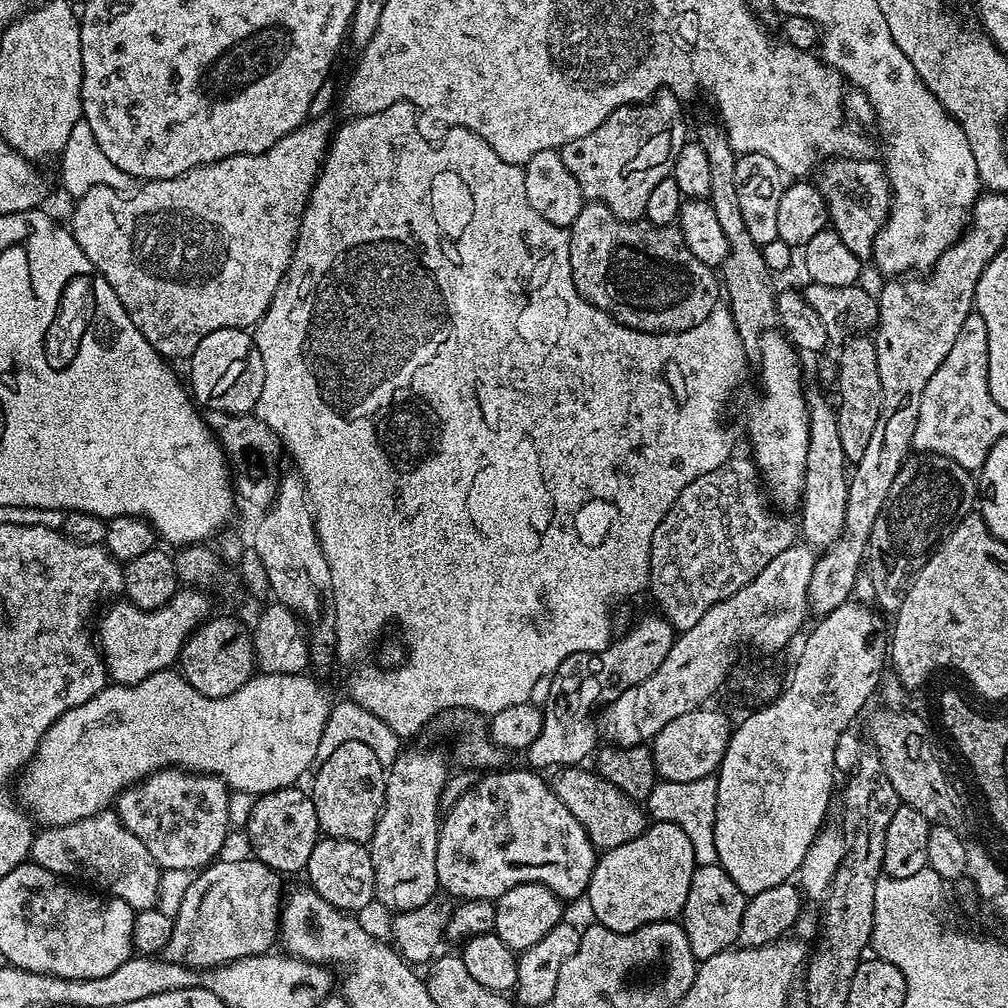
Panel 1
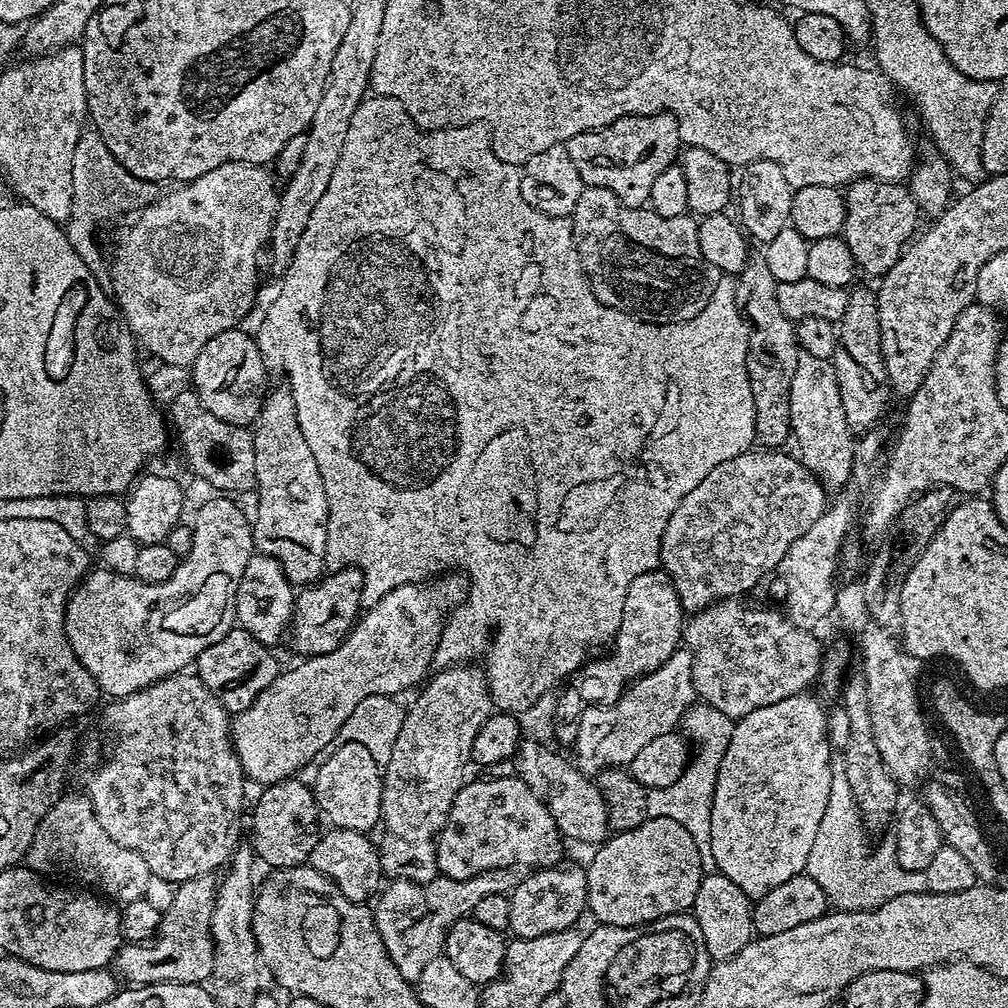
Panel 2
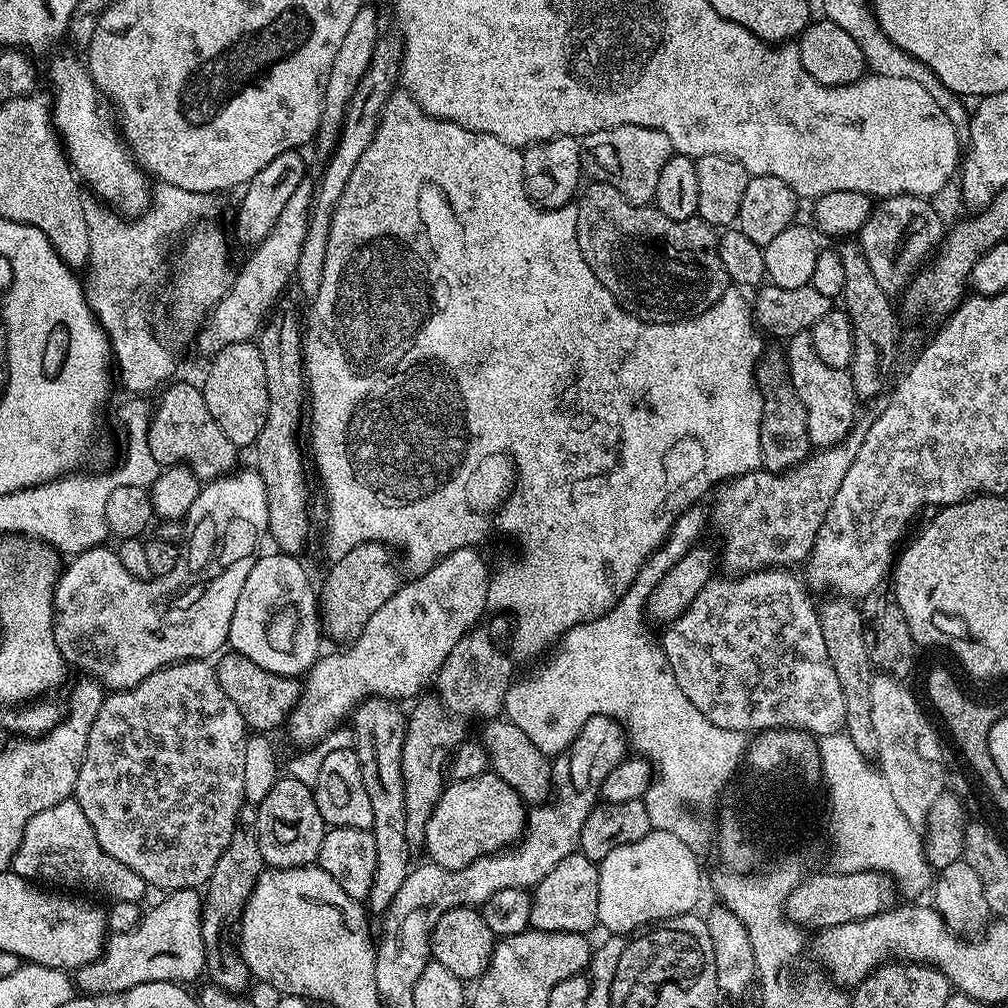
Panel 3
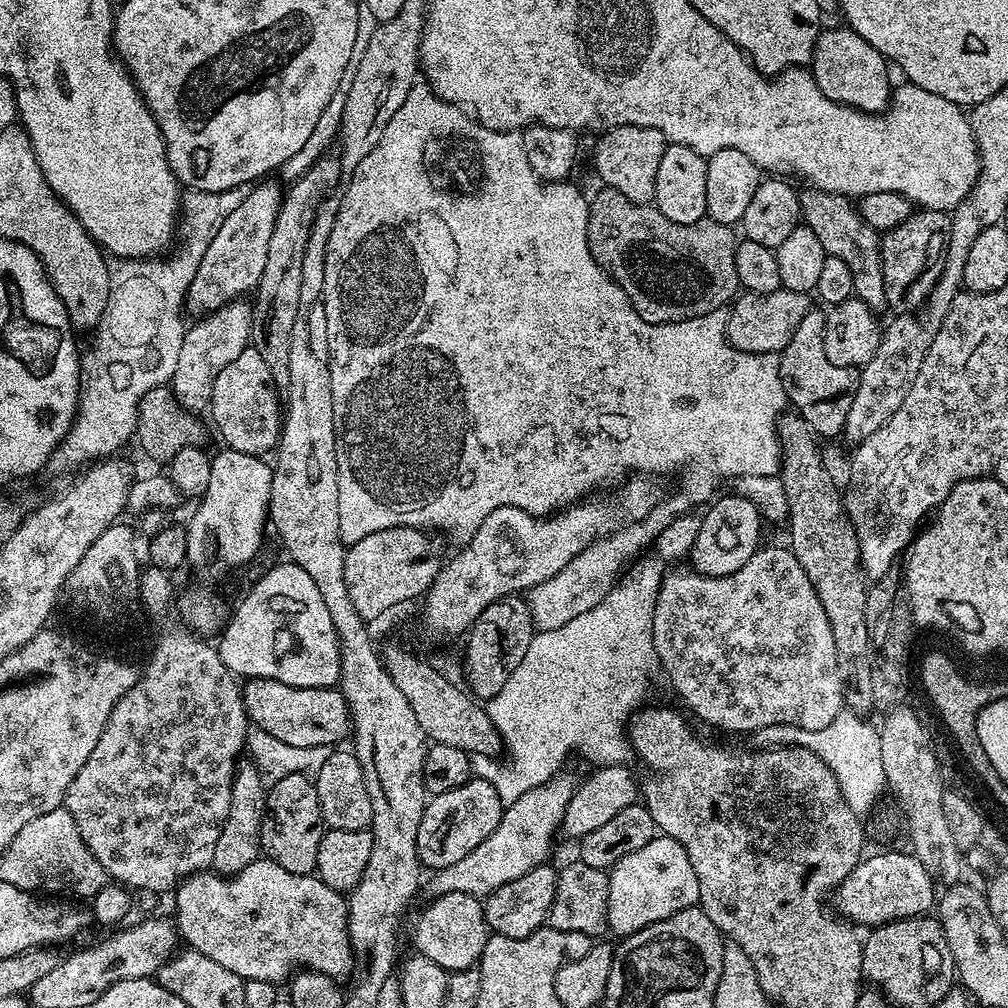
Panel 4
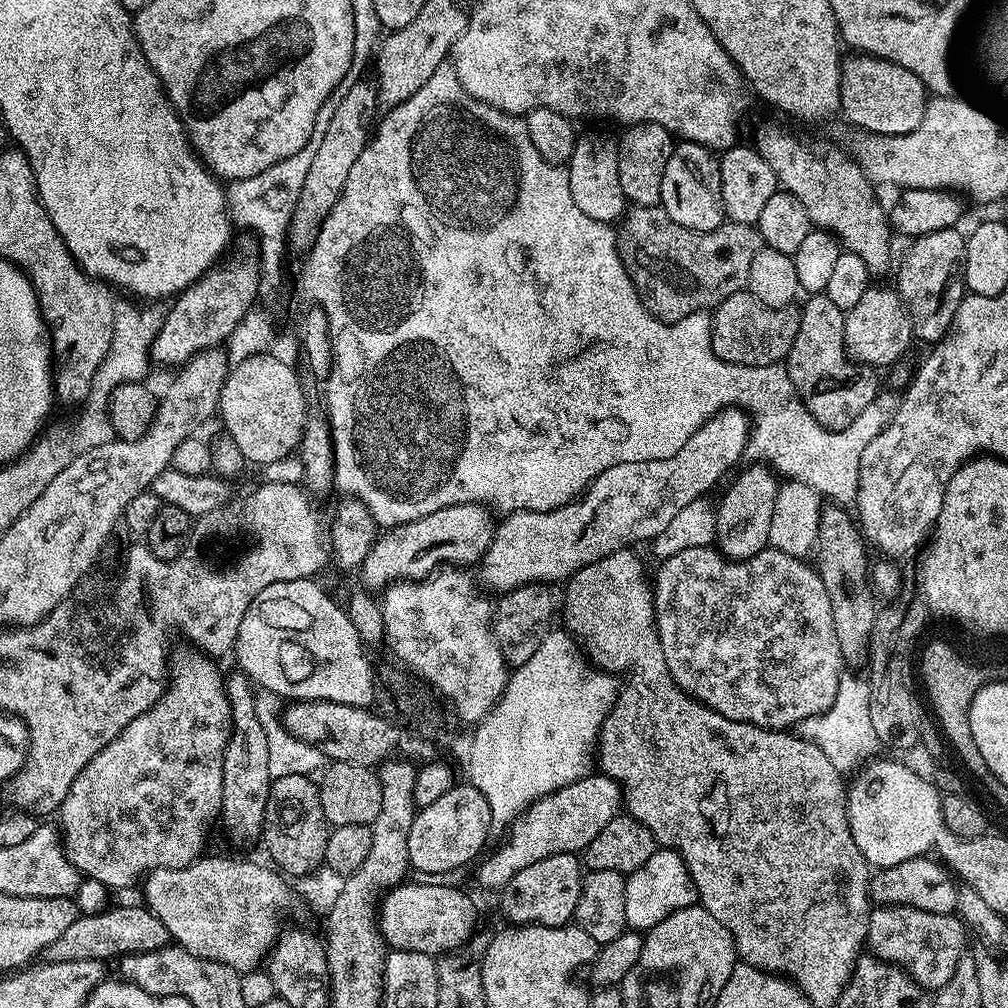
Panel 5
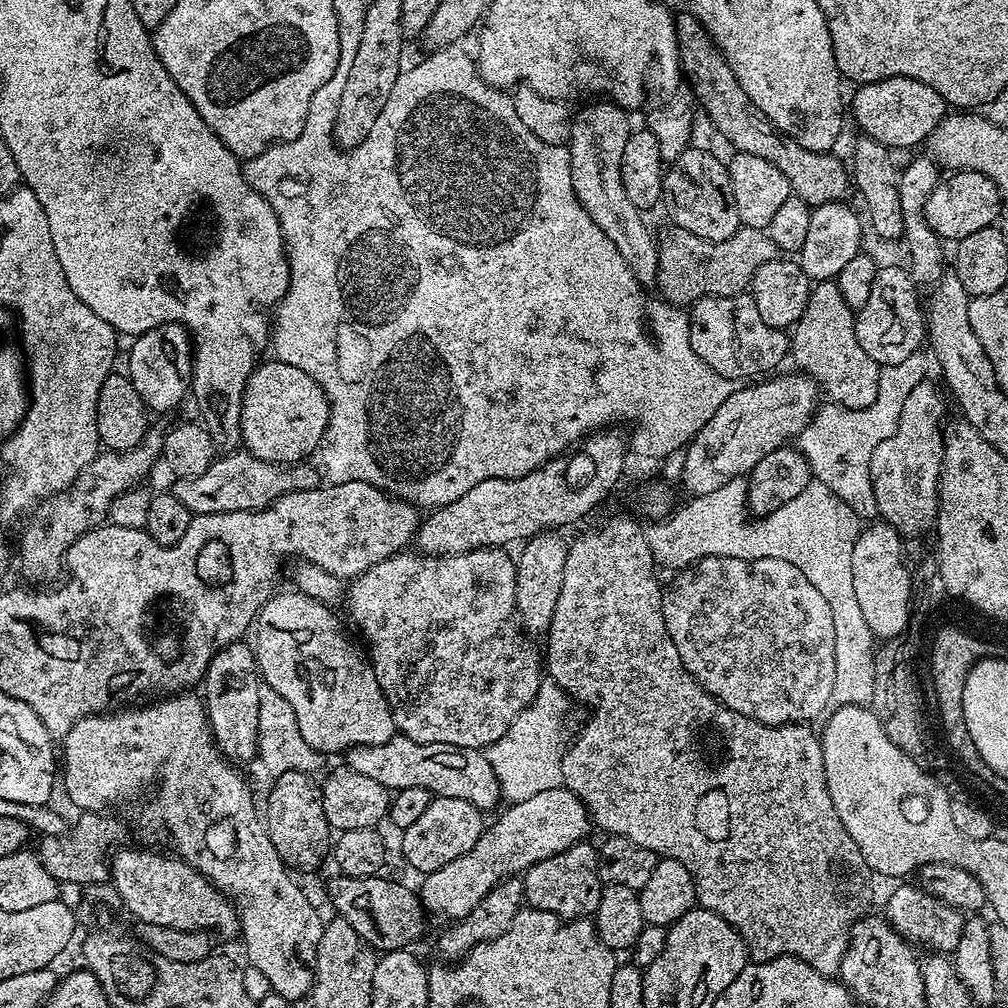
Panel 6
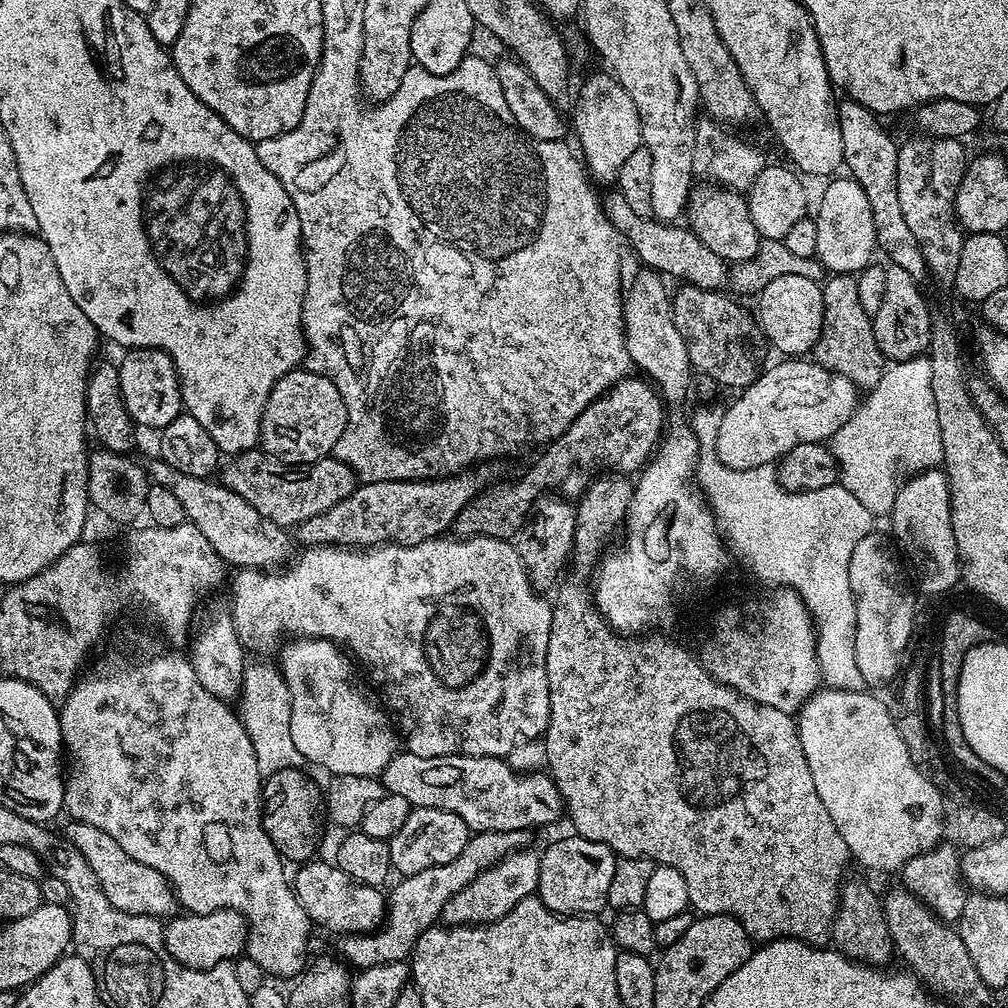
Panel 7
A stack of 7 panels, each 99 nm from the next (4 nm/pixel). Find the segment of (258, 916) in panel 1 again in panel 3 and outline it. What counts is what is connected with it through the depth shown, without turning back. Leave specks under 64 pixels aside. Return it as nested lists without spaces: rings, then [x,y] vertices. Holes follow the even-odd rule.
[[[197,889],[168,892],[159,906],[151,906],[141,915],[134,930],[109,935],[100,957],[75,969],[75,987],[89,996],[103,996],[110,992],[125,992],[146,982],[183,985],[188,982],[184,980],[203,977],[206,969],[204,939],[200,933],[201,915],[202,896]]]

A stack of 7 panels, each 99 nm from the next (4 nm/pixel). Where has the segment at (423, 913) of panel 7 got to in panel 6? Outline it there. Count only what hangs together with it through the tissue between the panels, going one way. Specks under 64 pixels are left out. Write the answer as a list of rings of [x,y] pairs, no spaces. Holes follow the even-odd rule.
[[[563,786],[554,790],[542,790],[534,798],[526,798],[517,804],[509,803],[508,809],[485,827],[484,833],[474,842],[466,854],[446,862],[438,870],[423,877],[424,885],[418,888],[420,903],[429,913],[437,912],[440,916],[449,916],[449,921],[460,920],[494,886],[503,880],[511,880],[533,868],[538,862],[581,843],[590,829],[588,808],[568,788]]]

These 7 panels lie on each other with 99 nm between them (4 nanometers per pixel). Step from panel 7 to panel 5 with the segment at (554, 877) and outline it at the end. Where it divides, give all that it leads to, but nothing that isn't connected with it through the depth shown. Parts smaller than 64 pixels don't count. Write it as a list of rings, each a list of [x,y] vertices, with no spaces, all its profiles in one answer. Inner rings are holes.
[[[570,852],[542,858],[542,862],[526,866],[526,870],[518,870],[499,893],[500,908],[508,919],[507,923],[512,926],[541,924],[547,928],[565,927],[576,915],[585,875],[581,857]]]

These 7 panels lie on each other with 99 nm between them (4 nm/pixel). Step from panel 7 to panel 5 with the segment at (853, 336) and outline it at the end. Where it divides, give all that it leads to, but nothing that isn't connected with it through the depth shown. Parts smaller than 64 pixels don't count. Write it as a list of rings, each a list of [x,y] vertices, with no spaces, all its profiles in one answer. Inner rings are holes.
[[[812,294],[807,299],[804,308],[799,309],[798,334],[788,351],[788,377],[794,382],[801,402],[823,428],[849,428],[854,418],[858,418],[878,395],[877,373],[867,364],[856,363],[844,349],[845,312],[838,310],[838,306],[823,294]]]

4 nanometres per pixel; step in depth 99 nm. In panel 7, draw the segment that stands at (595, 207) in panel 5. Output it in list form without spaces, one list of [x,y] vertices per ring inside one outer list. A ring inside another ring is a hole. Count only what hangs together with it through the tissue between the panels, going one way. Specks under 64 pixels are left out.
[[[599,71],[590,75],[579,88],[570,122],[571,125],[572,122],[574,124],[577,140],[575,143],[578,145],[578,152],[587,175],[597,185],[612,186],[615,185],[622,164],[643,143],[641,122],[630,94],[622,89],[621,84],[611,76],[611,73]],[[642,270],[635,276],[630,290],[625,291],[622,298],[624,344],[633,365],[646,372],[644,374],[657,386],[667,411],[672,413],[684,408],[692,367],[686,344],[673,324],[671,293],[664,283],[665,279],[659,273]]]

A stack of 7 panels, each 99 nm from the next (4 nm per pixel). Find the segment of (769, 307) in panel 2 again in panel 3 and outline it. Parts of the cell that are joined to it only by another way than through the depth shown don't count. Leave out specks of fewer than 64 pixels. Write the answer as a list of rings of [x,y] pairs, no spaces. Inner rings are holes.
[[[765,351],[756,367],[756,379],[760,385],[762,398],[762,422],[760,441],[762,442],[761,465],[771,472],[784,473],[803,463],[813,447],[806,426],[806,406],[798,398],[788,371],[788,362],[783,351]]]

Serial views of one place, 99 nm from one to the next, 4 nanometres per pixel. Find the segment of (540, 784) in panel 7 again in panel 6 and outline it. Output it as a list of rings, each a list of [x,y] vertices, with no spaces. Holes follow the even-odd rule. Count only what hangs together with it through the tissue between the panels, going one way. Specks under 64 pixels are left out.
[[[399,734],[392,736],[378,746],[358,746],[343,753],[343,763],[374,782],[382,782],[389,790],[399,790],[418,786],[431,792],[433,797],[462,798],[469,800],[474,807],[489,810],[501,803],[500,787],[494,778],[494,770],[488,757],[478,748],[455,748],[449,744],[423,744]]]

